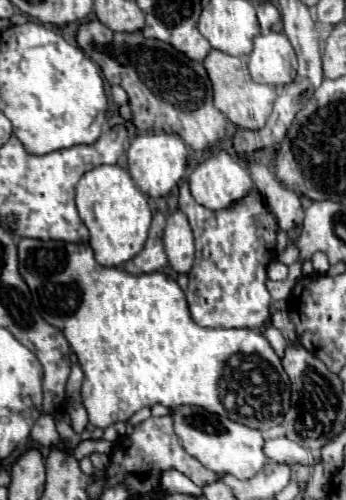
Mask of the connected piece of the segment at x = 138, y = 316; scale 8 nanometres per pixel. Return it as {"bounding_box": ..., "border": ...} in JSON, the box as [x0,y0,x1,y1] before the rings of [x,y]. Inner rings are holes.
{"bounding_box":[18,238,290,432],"border":[[[34,238],[18,240],[18,268],[40,316],[64,332],[70,348],[78,356],[84,372],[82,404],[90,424],[108,428],[116,422],[126,422],[140,408],[154,404],[168,408],[178,408],[180,404],[200,406],[260,432],[282,424],[290,406],[290,382],[264,334],[248,328],[226,330],[198,326],[188,314],[184,292],[164,272],[134,276],[122,268],[100,266],[88,244],[44,242]]]}

